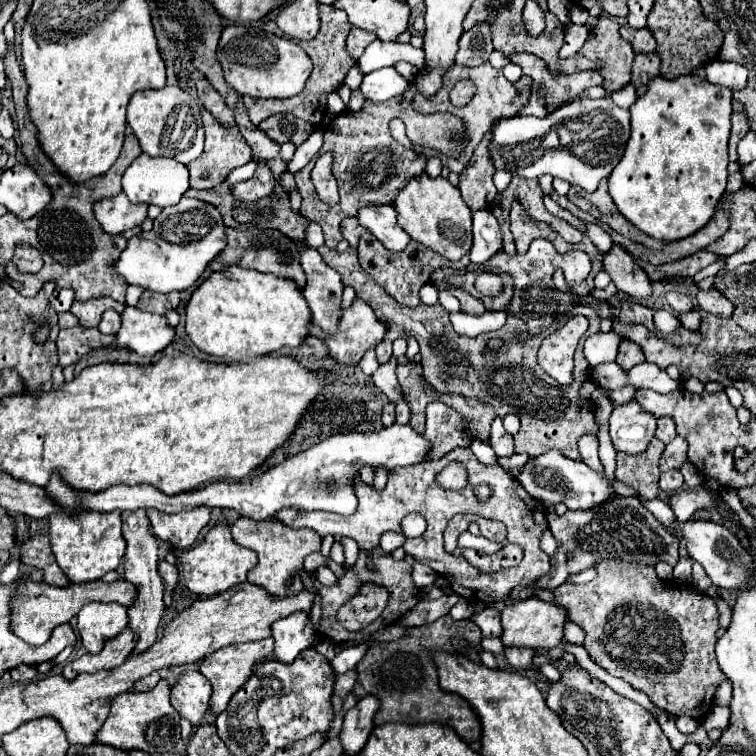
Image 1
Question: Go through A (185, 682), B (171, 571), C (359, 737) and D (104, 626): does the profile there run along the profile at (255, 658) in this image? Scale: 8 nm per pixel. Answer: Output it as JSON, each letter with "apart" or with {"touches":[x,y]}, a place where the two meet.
{"A":{"touches":[211,687]},"B":"apart","C":"apart","D":"apart"}

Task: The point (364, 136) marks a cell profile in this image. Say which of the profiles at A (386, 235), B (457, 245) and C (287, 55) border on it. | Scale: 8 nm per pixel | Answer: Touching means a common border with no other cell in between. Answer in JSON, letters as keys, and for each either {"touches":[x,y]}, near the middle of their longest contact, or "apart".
{"A":{"touches":[371,204]},"B":{"touches":[405,185]},"C":"apart"}

